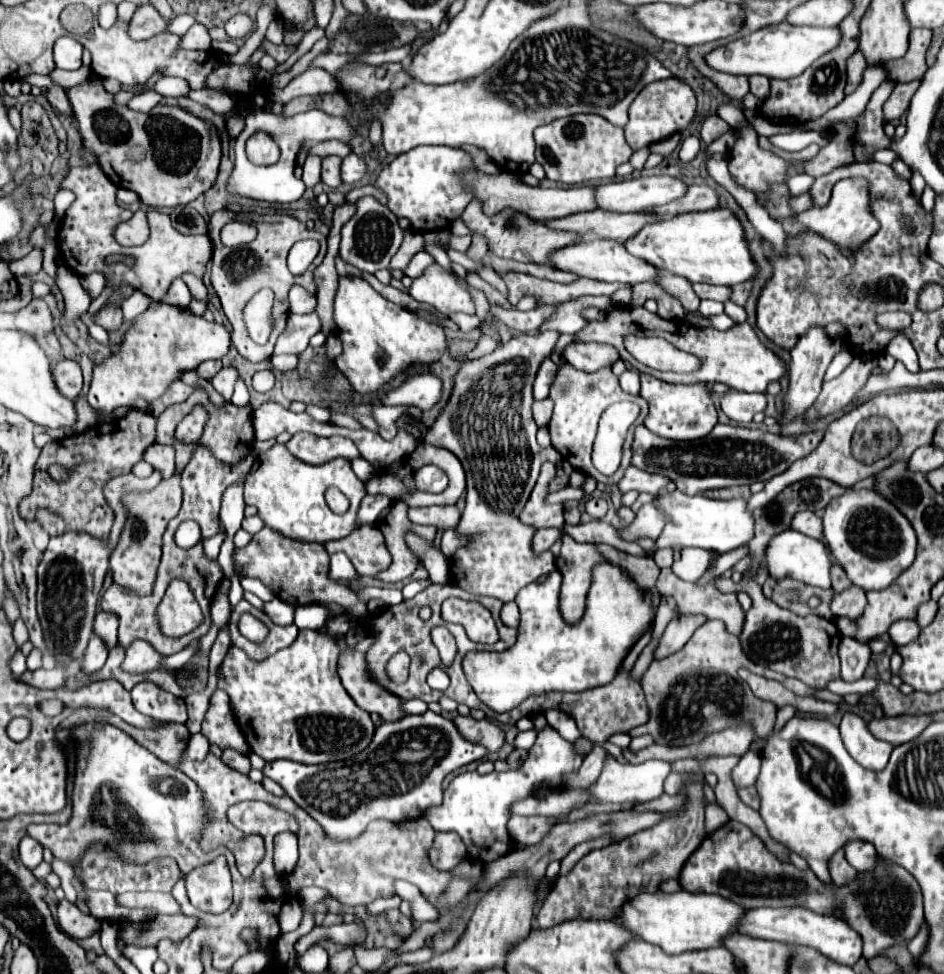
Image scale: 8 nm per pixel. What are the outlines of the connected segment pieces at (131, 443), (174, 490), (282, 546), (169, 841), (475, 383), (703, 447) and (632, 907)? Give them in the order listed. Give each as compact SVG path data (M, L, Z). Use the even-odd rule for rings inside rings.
M131 409L125 417L111 423L101 423L83 433L73 433L45 445L37 463L33 493L21 499L19 515L27 521L37 521L51 537L61 535L63 531L85 531L99 541L107 541L111 525L115 519L113 509L103 497L103 485L117 475L131 473L133 465L143 459L143 453L149 445L155 443L155 417L147 411ZM49 465L63 465L69 471L67 481L55 481L47 469Z
M169 477L163 479L157 487L151 491L143 493L127 493L123 497L123 503L129 509L127 515L127 525L121 533L119 545L111 555L111 571L113 571L113 581L139 593L147 595L153 589L153 581L157 575L159 559L161 559L161 537L167 527L167 523L179 513L181 509L181 485L179 477Z
M263 527L243 549L235 549L231 557L241 577L255 577L263 581L273 591L273 595L285 603L309 605L319 601L339 601L339 605L347 605L347 609L351 609L349 617L361 617L367 613L367 603L357 597L355 589L349 585L339 585L339 581L331 581L329 553L321 543L285 539L279 533Z
M89 721L75 729L89 731L89 737L87 737L89 755L87 759L75 763L73 817L65 825L51 825L51 827L29 825L27 833L35 837L41 845L49 847L53 855L63 861L77 861L79 853L83 853L91 841L101 839L101 841L107 841L113 849L121 851L131 861L133 857L153 857L153 855L173 857L179 863L183 877L195 867L205 865L207 855L201 851L197 843L201 829L207 825L207 809L199 787L175 765L167 765L165 761L159 761L149 749L139 745L131 735L127 735L125 731L117 729L111 723Z
M545 331L545 333L535 333L535 335L519 335L513 337L511 341L503 343L497 347L493 353L473 359L473 361L463 361L459 371L453 377L453 393L441 411L441 415L435 419L431 429L425 435L425 441L449 449L451 453L457 455L461 461L465 475L467 475L467 507L461 515L461 521L457 525L459 533L467 533L471 539L465 547L461 547L451 561L449 569L449 581L459 585L461 589L475 593L475 595L489 595L497 597L503 603L509 603L515 599L519 589L529 585L541 575L547 575L555 571L555 555L551 551L545 553L533 553L531 549L531 539L535 535L535 529L531 525L525 525L519 521L519 513L525 507L531 489L539 477L539 467L543 461L559 463L561 455L549 447L543 449L535 443L535 433L537 425L531 415L531 405L533 405L533 381L539 365L543 359L549 357L553 345L557 343L559 333L555 331Z
M719 423L703 439L671 441L657 437L647 427L639 425L635 429L631 465L649 473L667 475L671 481L675 481L677 489L681 489L687 495L697 495L707 489L769 481L771 477L787 471L791 463L811 453L821 439L823 431L809 431L803 435L775 435L763 429L747 429Z
M641 893L627 901L621 911L619 919L625 929L629 929L637 939L643 939L651 945L661 947L665 953L683 953L695 949L709 949L719 947L721 937L735 933L737 917L745 913L745 907L723 899L719 895L707 893Z

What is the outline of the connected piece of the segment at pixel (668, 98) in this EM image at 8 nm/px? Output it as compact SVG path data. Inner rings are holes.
M671 77L665 81L655 81L651 85L645 85L645 89L635 97L635 101L629 107L629 123L625 127L625 139L633 151L641 147L649 147L655 141L661 141L673 133L685 131L691 119L695 117L695 95L689 85L685 85L681 79Z

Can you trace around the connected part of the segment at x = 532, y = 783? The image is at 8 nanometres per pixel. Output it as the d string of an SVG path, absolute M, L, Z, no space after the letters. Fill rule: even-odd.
M543 727L537 731L537 745L529 749L529 755L525 759L525 769L519 771L507 771L499 773L493 771L489 775L479 775L477 771L467 771L457 775L445 795L443 803L435 809L427 811L427 821L435 831L457 831L467 847L483 847L489 849L495 843L499 843L499 855L507 855L511 851L511 837L507 831L509 821L509 805L525 799L531 795L531 789L539 787L539 783L549 783L549 787L559 789L565 787L565 775L571 771L577 771L583 763L583 753L575 751L575 745L571 741L565 741L553 727Z

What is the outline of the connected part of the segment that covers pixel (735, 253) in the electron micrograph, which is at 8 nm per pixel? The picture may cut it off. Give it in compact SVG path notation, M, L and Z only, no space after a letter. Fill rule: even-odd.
M713 209L703 213L679 213L667 217L667 221L655 221L655 225L643 227L631 241L623 243L625 249L655 265L659 271L681 275L691 283L709 285L735 285L755 277L757 269L753 257L747 249L743 227L729 209Z

